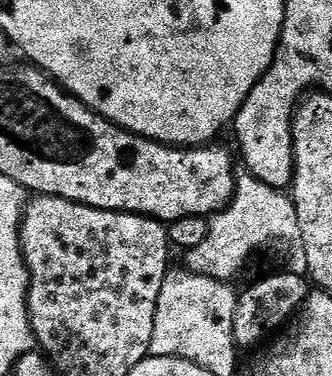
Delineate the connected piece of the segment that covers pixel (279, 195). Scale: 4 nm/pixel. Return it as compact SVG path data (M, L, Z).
M240 174L236 178L236 192L232 196L231 204L208 220L206 242L183 253L182 264L194 274L232 282L247 266L248 259L255 252L262 251L267 244L280 244L283 240L296 242L299 238L298 210L291 195L274 186L266 186L266 182L250 174Z

